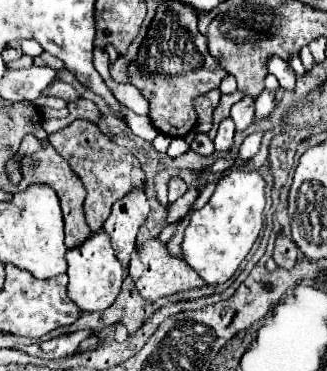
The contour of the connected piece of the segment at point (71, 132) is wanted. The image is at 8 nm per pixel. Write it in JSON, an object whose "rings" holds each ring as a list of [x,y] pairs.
{"rings":[[[75,120],[65,130],[49,134],[48,142],[55,150],[61,150],[61,156],[69,162],[71,170],[83,180],[87,198],[85,198],[85,216],[91,230],[99,230],[109,212],[111,206],[123,198],[133,186],[143,188],[143,170],[139,160],[133,156],[133,152],[125,146],[117,146],[107,134],[103,134],[95,124],[87,120]]]}

